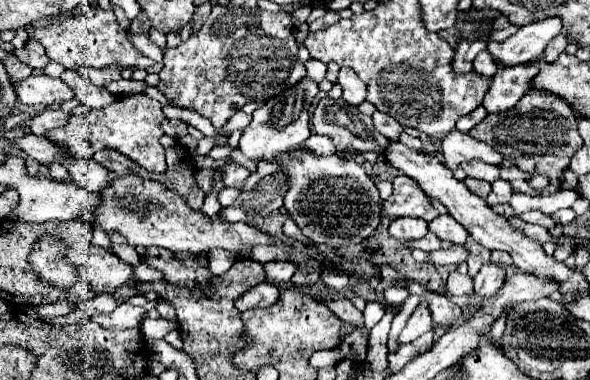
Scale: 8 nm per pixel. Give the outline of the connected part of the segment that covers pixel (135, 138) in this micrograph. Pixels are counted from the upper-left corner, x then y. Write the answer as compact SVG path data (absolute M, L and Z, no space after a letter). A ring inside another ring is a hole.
M136 93L130 97L116 97L116 101L110 103L108 107L90 109L84 115L72 115L64 127L48 131L46 137L52 143L66 147L72 159L92 159L96 151L114 149L150 173L164 173L166 161L164 161L164 147L160 143L162 119L164 113L160 103L144 93Z

